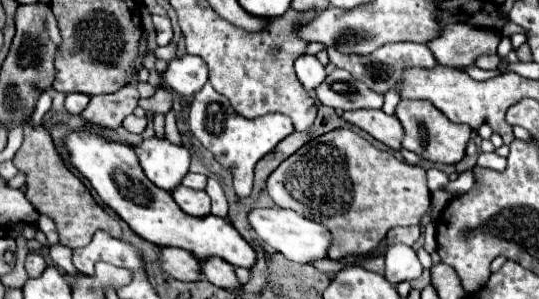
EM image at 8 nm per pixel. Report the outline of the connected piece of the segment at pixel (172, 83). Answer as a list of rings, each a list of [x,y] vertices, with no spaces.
[[[195,55],[169,61],[167,69],[161,73],[161,85],[183,97],[197,93],[203,83],[207,83],[207,65]]]

